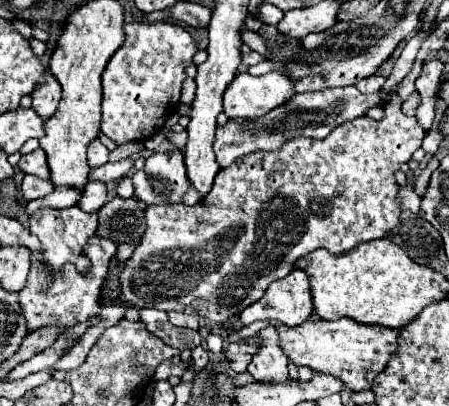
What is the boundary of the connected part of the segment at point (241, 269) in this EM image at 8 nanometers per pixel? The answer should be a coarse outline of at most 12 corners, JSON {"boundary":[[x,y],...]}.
{"boundary":[[425,132],[291,138],[149,206],[137,308],[241,314],[297,258],[385,238]]}

